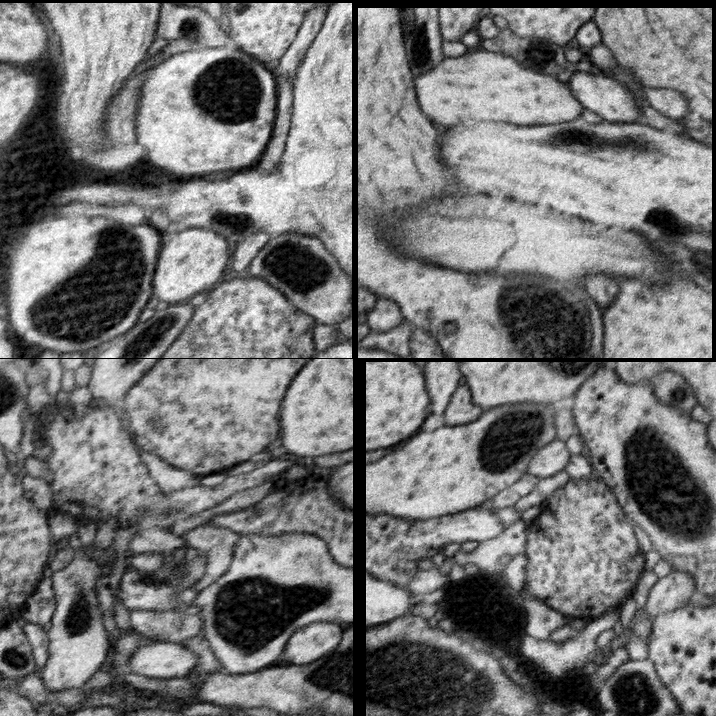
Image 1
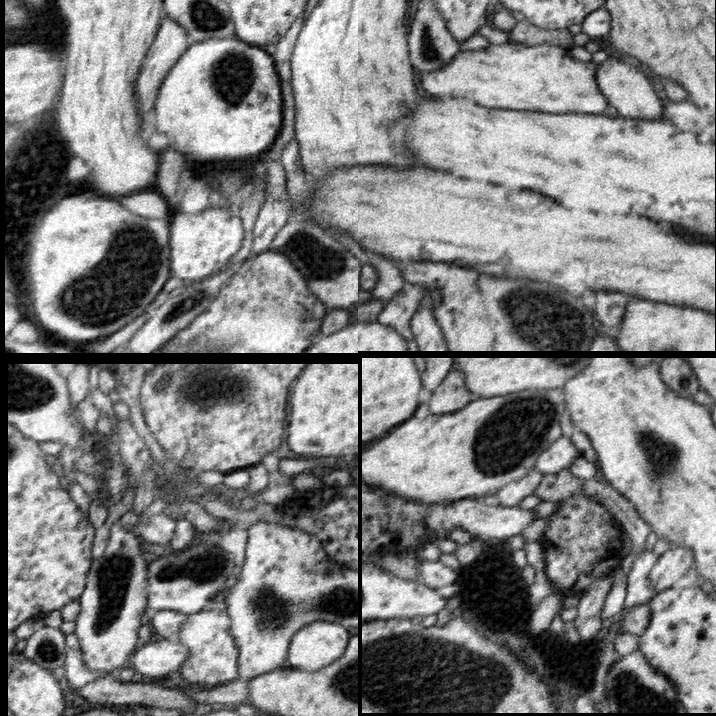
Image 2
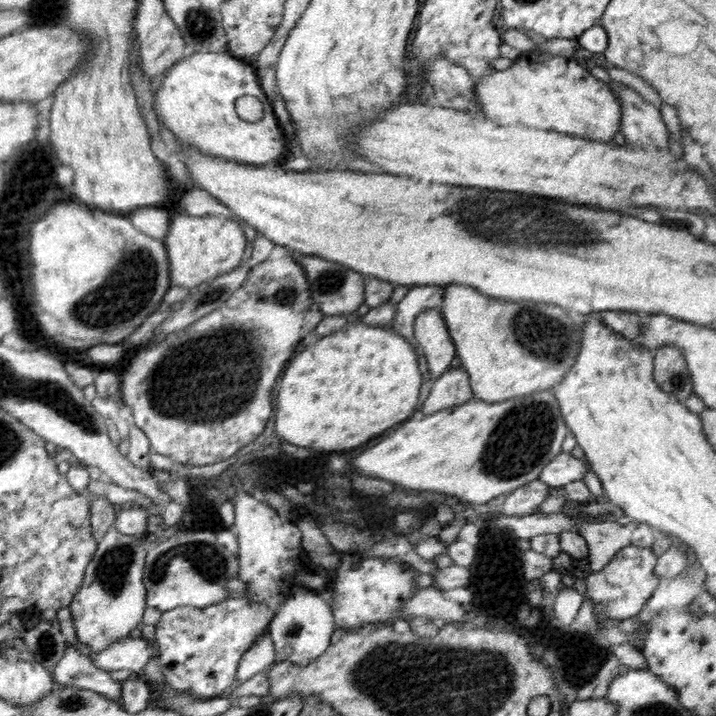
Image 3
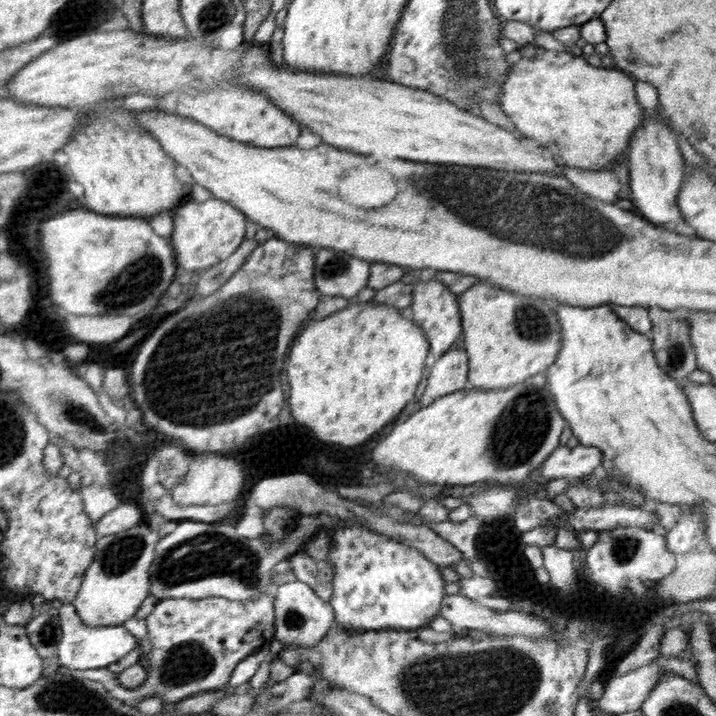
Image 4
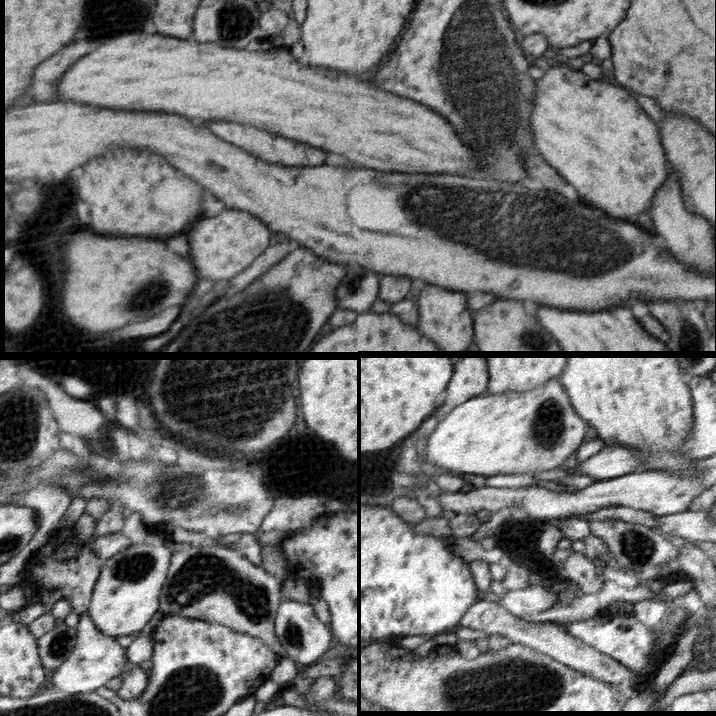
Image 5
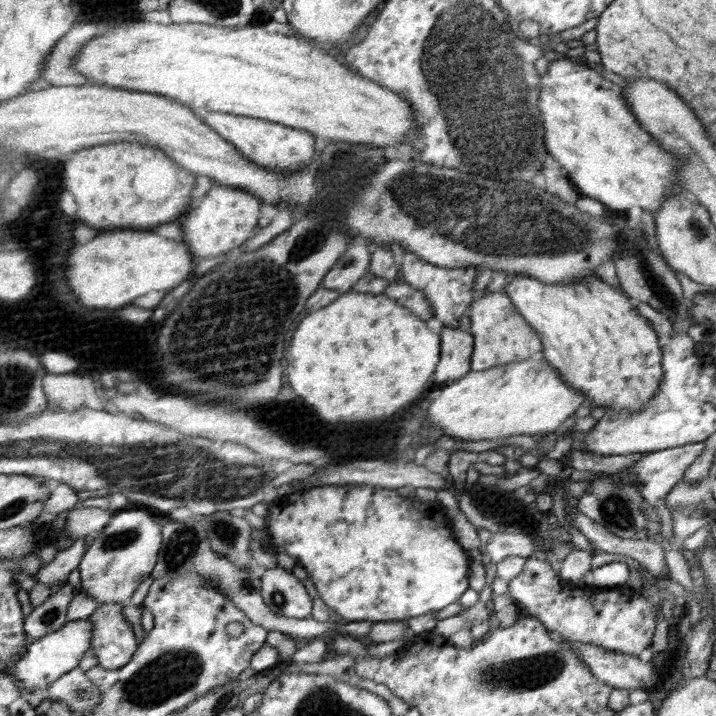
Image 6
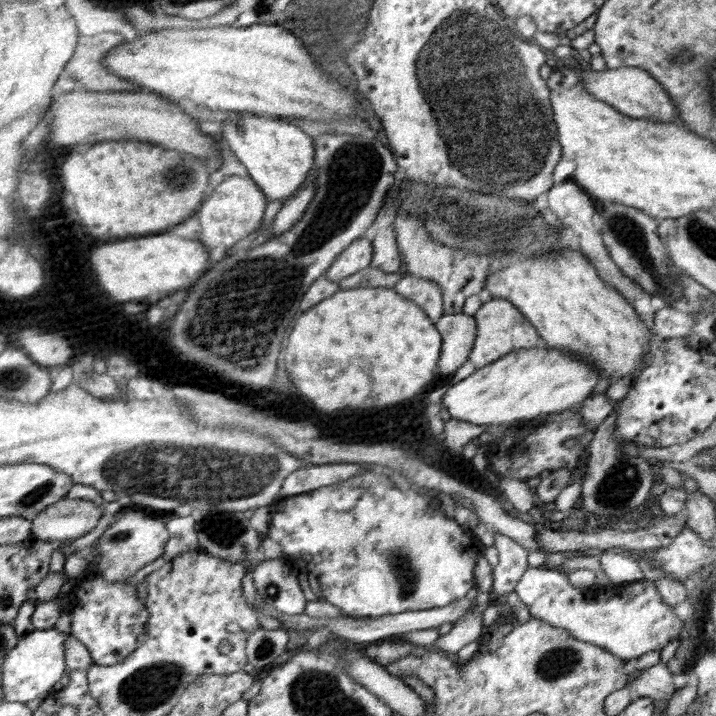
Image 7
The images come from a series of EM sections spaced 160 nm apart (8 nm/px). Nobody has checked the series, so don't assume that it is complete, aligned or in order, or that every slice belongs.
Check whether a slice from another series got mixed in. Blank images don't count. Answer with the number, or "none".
none

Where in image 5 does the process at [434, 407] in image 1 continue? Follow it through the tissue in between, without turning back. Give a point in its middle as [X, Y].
[443, 316]

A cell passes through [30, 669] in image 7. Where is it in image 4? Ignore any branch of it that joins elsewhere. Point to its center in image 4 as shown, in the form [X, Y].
[84, 648]

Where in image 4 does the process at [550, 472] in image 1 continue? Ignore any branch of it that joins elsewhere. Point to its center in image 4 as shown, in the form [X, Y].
[574, 463]

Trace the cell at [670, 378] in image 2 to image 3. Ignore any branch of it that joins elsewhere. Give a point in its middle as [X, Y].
[672, 374]

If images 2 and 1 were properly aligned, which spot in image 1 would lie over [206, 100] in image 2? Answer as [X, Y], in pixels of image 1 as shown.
[203, 113]

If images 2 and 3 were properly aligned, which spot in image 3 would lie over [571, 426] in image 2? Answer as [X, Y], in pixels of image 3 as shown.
[567, 440]

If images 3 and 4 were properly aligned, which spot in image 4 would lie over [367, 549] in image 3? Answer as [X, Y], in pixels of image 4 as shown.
[372, 551]

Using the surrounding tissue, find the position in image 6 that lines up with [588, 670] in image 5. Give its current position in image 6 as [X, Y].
[574, 655]

